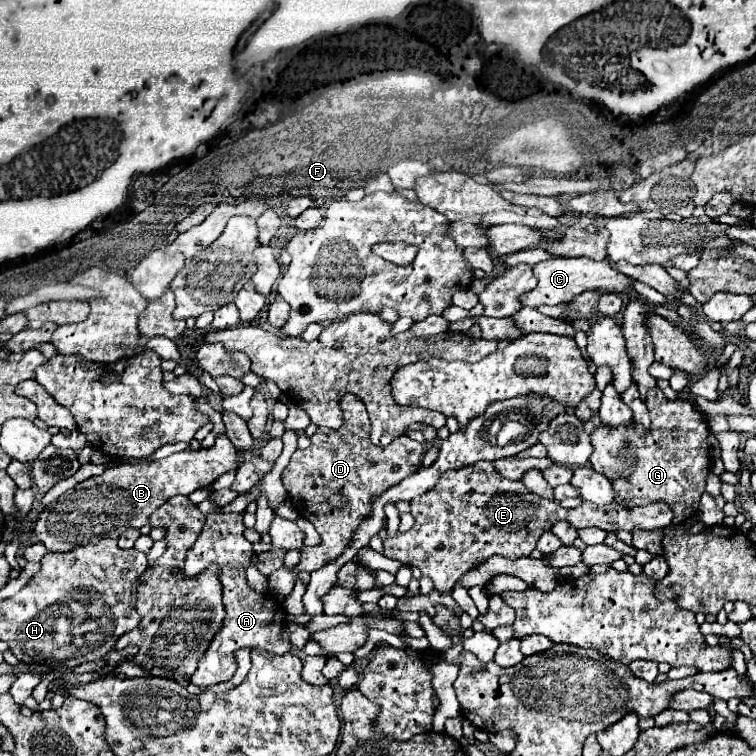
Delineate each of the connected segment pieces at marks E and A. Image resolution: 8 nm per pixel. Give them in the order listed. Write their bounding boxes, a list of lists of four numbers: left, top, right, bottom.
[[384,461,674,593],[184,513,290,689]]

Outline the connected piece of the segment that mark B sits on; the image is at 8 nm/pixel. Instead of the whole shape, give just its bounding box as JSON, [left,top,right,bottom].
[36,433,238,553]

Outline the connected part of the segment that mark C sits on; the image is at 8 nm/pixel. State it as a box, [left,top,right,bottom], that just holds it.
[522,257,634,307]

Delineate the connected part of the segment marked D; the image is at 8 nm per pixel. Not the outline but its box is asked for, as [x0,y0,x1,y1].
[268,395,424,597]

